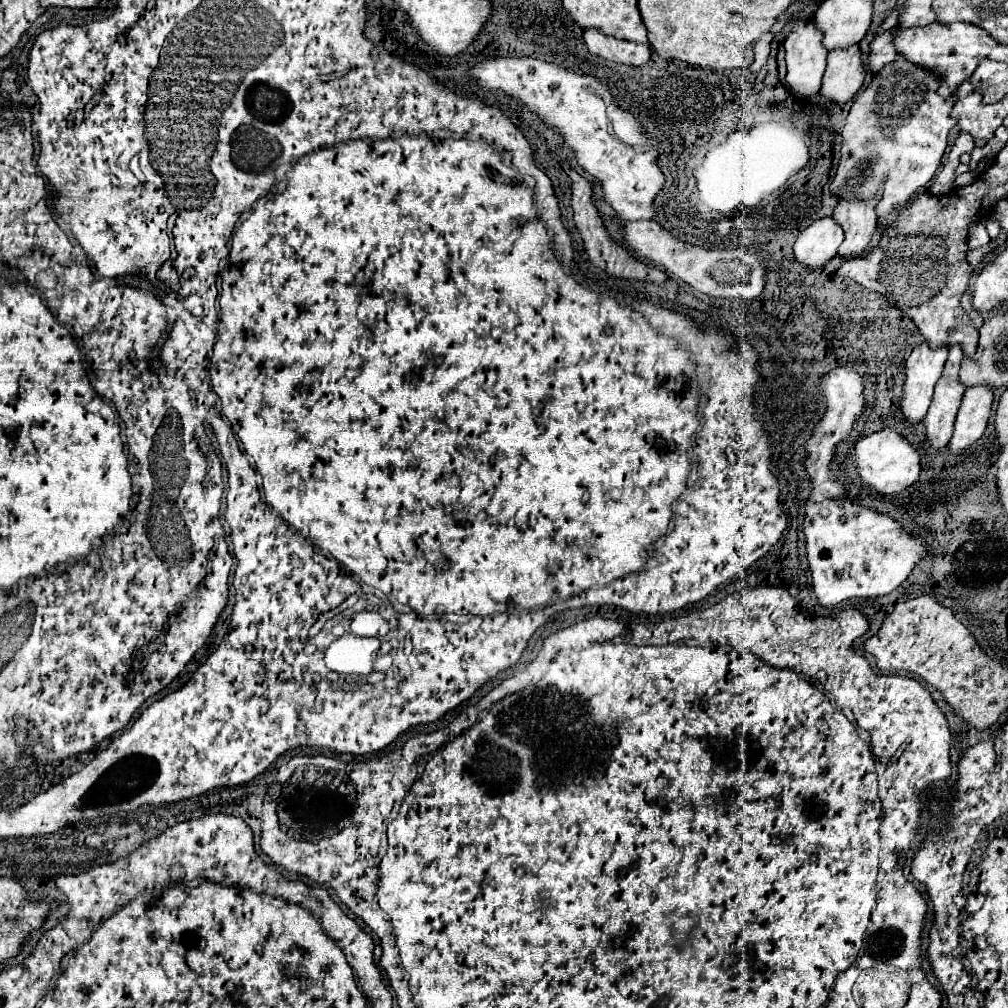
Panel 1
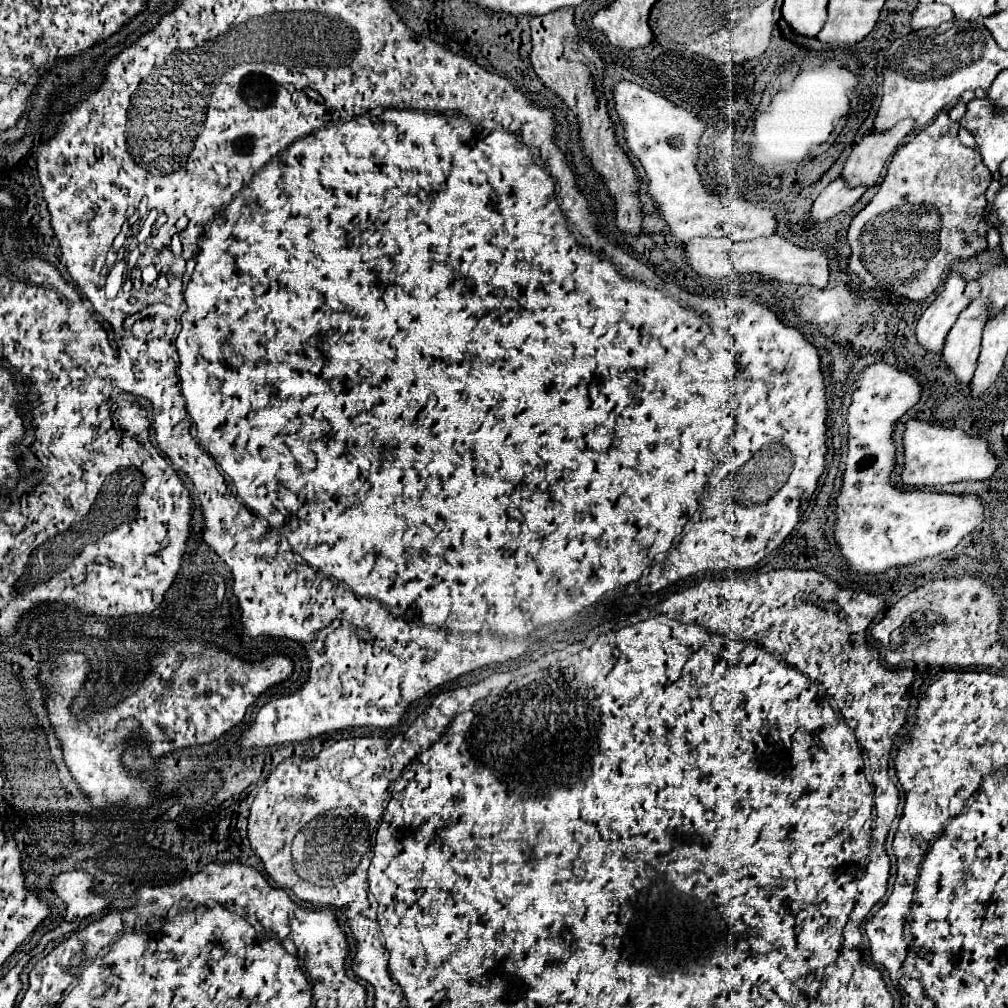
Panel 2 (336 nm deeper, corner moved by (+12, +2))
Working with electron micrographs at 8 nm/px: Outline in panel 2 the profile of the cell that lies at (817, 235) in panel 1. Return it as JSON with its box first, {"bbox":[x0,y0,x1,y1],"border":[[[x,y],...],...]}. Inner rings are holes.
{"bbox":[811,177,865,221],"border":[[[837,177],[815,199],[815,203],[811,207],[811,217],[817,221],[825,221],[829,217],[835,217],[835,215],[847,211],[849,207],[853,207],[863,193],[865,193],[865,187],[849,189],[845,179]]]}

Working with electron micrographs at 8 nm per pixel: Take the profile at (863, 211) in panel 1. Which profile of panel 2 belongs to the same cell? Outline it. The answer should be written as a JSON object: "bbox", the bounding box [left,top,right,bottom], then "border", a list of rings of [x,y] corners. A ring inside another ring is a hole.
{"bbox":[843,119,913,187],"border":[[[905,119],[887,131],[873,131],[855,143],[849,159],[845,161],[843,177],[849,187],[875,185],[885,163],[895,153],[899,143],[913,131],[913,119]]]}

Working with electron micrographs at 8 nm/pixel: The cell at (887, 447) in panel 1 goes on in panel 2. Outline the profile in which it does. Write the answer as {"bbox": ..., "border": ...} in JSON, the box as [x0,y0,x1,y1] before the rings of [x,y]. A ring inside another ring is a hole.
{"bbox":[901,419,1001,487],"border":[[[919,419],[907,421],[903,443],[905,443],[905,467],[901,473],[901,481],[913,487],[939,487],[957,481],[989,479],[1001,465],[1001,461],[993,455],[985,439],[971,437],[961,429],[947,429]]]}

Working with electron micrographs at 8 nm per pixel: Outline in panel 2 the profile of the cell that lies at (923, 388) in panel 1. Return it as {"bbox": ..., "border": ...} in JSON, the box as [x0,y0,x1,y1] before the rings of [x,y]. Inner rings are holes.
{"bbox":[917,271,971,353],"border":[[[951,271],[947,275],[943,291],[917,321],[917,339],[925,349],[933,353],[939,353],[943,349],[943,341],[949,329],[957,321],[959,313],[971,303],[969,297],[963,295],[963,291],[965,279],[957,271]]]}

